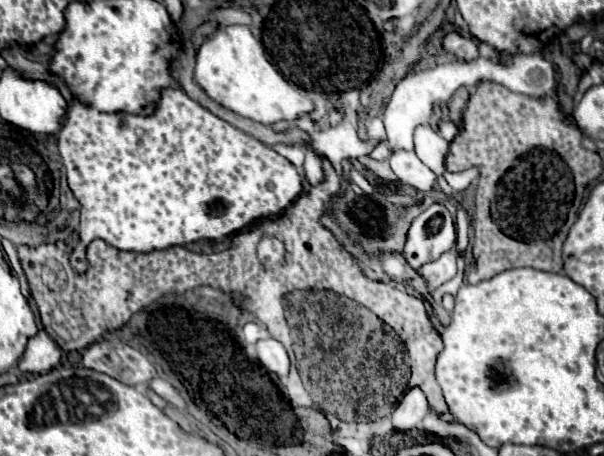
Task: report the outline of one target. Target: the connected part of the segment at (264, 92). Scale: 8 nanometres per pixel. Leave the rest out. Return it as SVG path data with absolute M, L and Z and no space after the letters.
M246 25L220 27L204 41L196 57L194 79L222 107L264 125L282 119L294 121L312 111L312 101L306 93L282 77L282 73L268 61L264 45Z

